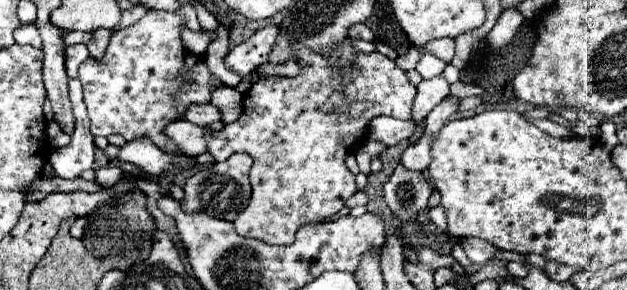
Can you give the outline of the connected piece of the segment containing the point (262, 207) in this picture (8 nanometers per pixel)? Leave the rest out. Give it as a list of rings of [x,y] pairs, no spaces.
[[[350,40],[342,42],[342,46],[338,46],[330,56],[302,50],[298,52],[298,64],[302,66],[302,72],[296,78],[272,76],[258,80],[244,94],[242,116],[218,132],[208,132],[204,138],[208,152],[216,162],[223,162],[236,152],[246,152],[254,158],[250,168],[252,198],[234,220],[234,228],[240,236],[278,246],[294,244],[296,232],[302,226],[326,222],[344,208],[346,200],[356,194],[356,176],[344,164],[344,156],[350,152],[350,146],[366,140],[366,128],[374,116],[410,120],[410,108],[416,96],[416,88],[408,82],[406,74],[394,64],[394,60],[378,52],[356,54]]]

